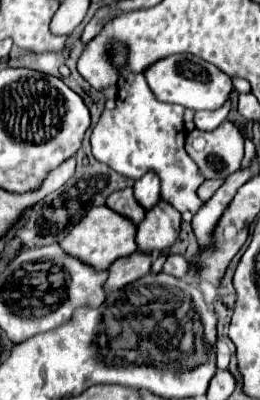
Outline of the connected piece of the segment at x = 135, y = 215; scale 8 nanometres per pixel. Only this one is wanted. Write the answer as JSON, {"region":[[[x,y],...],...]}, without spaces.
{"region":[[[131,187],[115,191],[113,195],[109,195],[107,207],[121,213],[121,215],[125,215],[125,217],[129,217],[135,225],[139,225],[143,221],[143,217],[145,217],[145,209],[137,203]]]}

